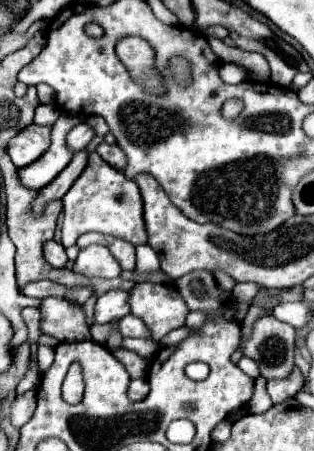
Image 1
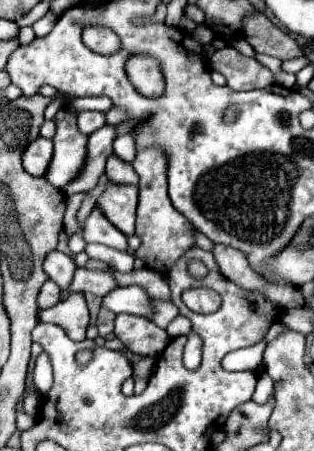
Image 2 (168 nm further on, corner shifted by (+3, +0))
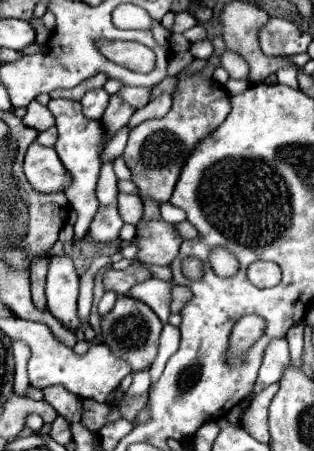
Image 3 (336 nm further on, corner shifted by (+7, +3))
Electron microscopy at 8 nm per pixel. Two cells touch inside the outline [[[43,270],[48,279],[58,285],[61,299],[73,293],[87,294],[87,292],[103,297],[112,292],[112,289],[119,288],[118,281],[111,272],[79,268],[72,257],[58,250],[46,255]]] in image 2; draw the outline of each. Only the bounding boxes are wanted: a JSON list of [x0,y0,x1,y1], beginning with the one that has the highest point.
[[43,250,76,291],[61,267,119,299]]

